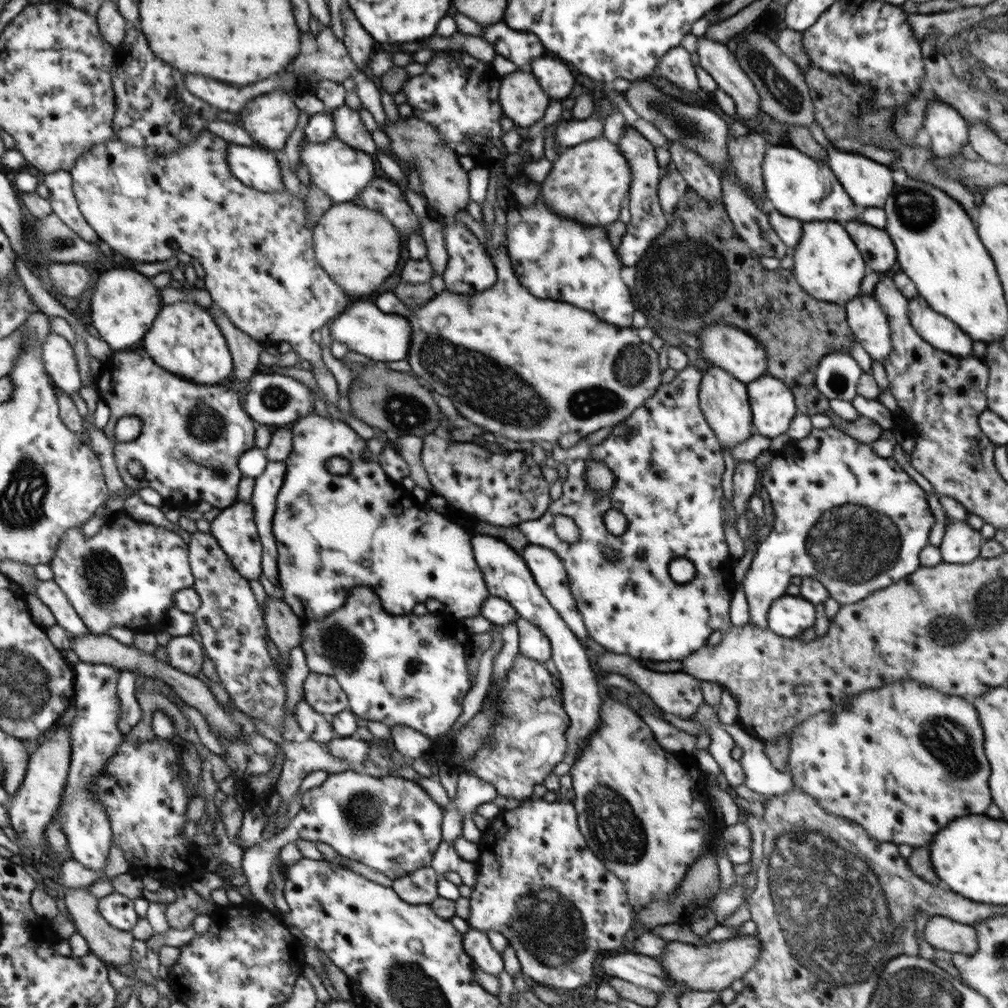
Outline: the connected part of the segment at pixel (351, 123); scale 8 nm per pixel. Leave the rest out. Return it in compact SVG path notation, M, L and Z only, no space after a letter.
M346 104L333 109L333 125L335 136L352 149L358 149L372 155L377 146L372 139L371 132L365 127L358 111L352 110Z

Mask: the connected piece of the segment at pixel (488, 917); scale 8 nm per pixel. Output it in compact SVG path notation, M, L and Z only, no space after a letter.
M530 798L520 807L512 810L500 810L496 817L490 820L489 825L482 831L482 838L479 845L480 856L473 863L476 865L476 884L472 887L472 896L470 896L470 915L468 924L470 927L487 932L496 930L502 936L508 939L508 945L516 952L521 972L523 975L532 978L540 985L549 986L552 989L564 988L564 990L578 990L580 986L586 986L594 979L594 966L597 955L604 953L612 954L625 950L625 937L635 916L634 909L631 908L628 901L625 885L616 877L603 861L597 856L597 853L589 849L586 837L582 836L577 823L577 812L572 802L560 803L558 801L548 802L543 798Z

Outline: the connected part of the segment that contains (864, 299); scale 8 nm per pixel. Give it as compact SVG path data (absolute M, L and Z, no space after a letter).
M873 293L858 294L845 304L847 323L872 360L883 362L891 351L891 330L886 313Z

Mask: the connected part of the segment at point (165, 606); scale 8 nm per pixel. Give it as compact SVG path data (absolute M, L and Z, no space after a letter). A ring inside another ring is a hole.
M124 510L117 511L111 520L100 528L100 531L92 536L90 539L86 539L82 534L82 528L70 529L65 533L64 539L61 540L60 547L57 548L57 554L51 560L51 569L53 572L53 581L62 589L62 592L67 596L70 604L74 607L74 610L80 615L83 622L89 628L89 632L92 635L107 634L109 630L112 630L114 625L121 626L122 628L138 628L138 626L144 626L144 624L164 624L167 618L167 613L171 608L176 606L176 594L183 588L190 588L196 582L196 577L193 575L192 566L188 566L189 550L186 550L186 544L184 540L180 538L179 534L174 534L162 526L155 524L138 524L136 522L136 528L130 526L128 522L128 516L124 514Z

